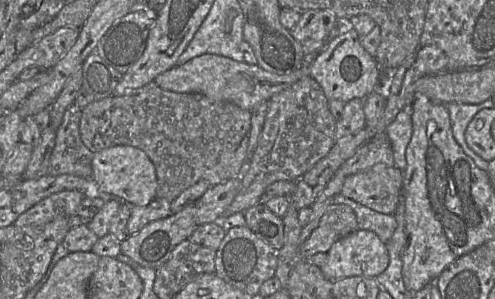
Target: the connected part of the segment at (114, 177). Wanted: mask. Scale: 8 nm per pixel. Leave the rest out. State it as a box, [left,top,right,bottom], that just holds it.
[91,145,157,207]

